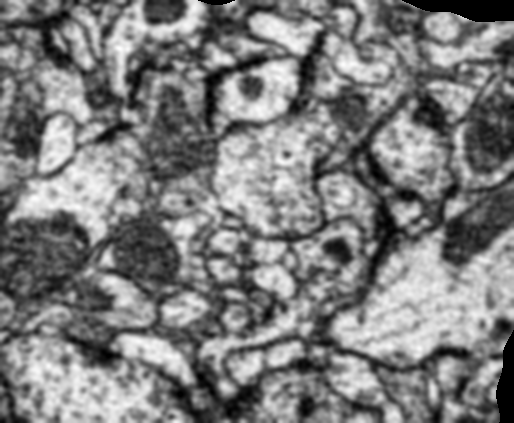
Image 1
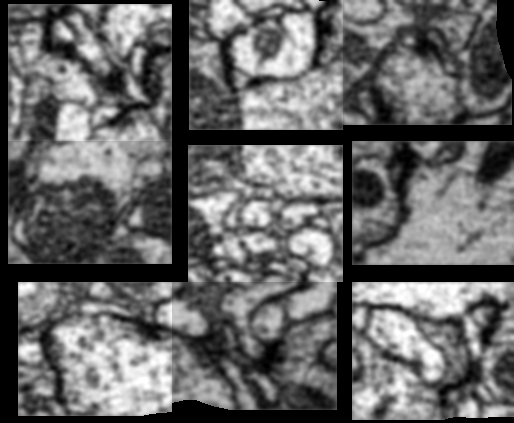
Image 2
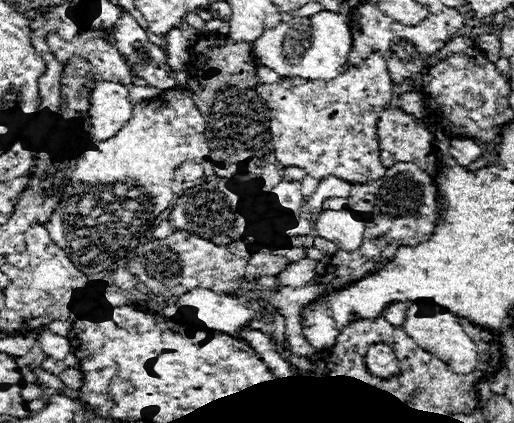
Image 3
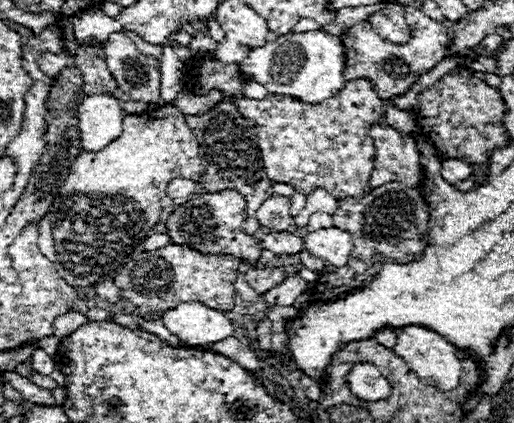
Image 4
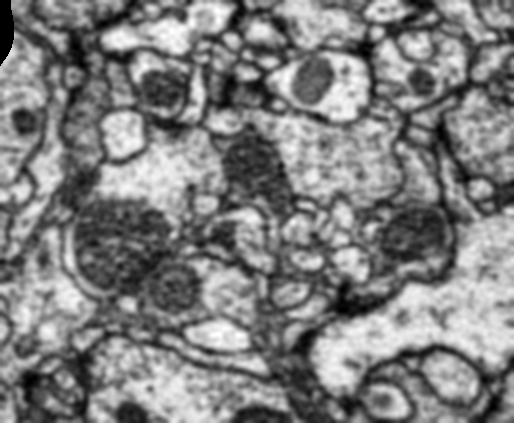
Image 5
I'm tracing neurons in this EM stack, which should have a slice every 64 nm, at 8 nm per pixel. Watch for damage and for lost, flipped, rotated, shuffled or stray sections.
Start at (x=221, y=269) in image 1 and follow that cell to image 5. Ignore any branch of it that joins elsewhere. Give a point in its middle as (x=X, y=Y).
(x=306, y=261)

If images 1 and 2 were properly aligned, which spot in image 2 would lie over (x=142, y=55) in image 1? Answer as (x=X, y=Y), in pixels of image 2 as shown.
(x=147, y=36)

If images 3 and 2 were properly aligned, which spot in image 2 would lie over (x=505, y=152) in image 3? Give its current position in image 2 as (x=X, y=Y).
(x=469, y=146)

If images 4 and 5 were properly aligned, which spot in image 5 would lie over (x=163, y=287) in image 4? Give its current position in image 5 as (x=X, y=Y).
(x=185, y=302)

